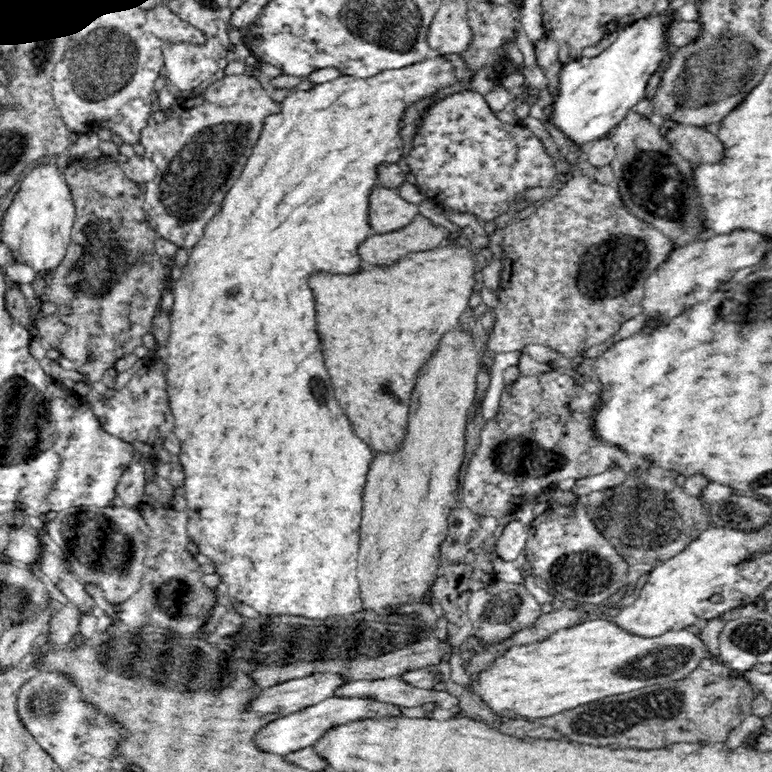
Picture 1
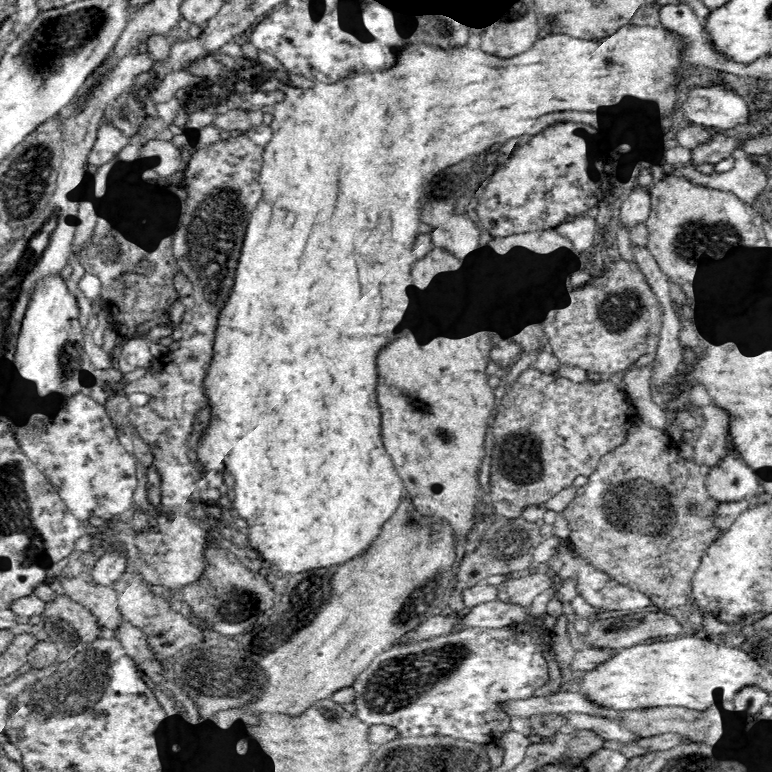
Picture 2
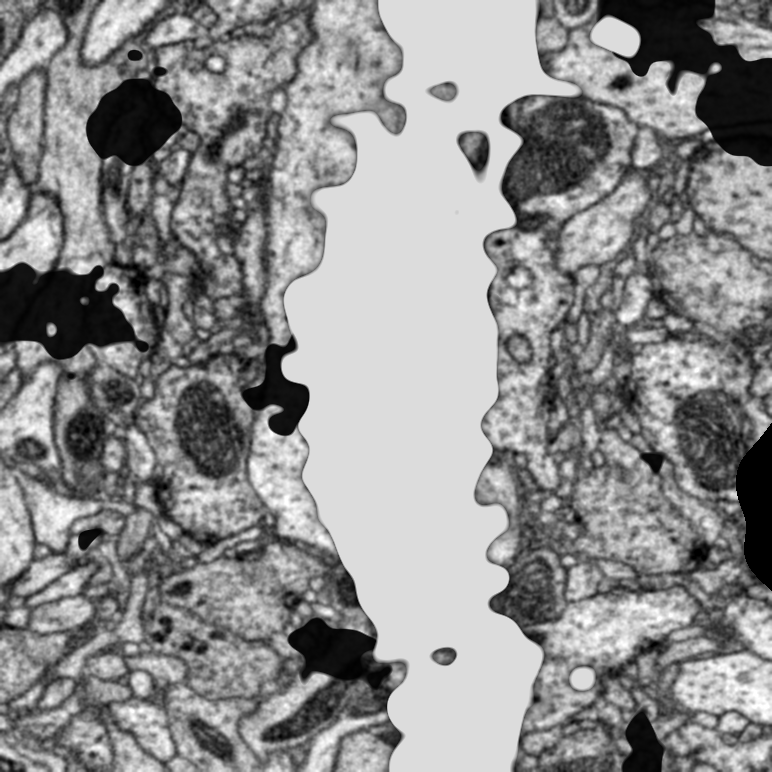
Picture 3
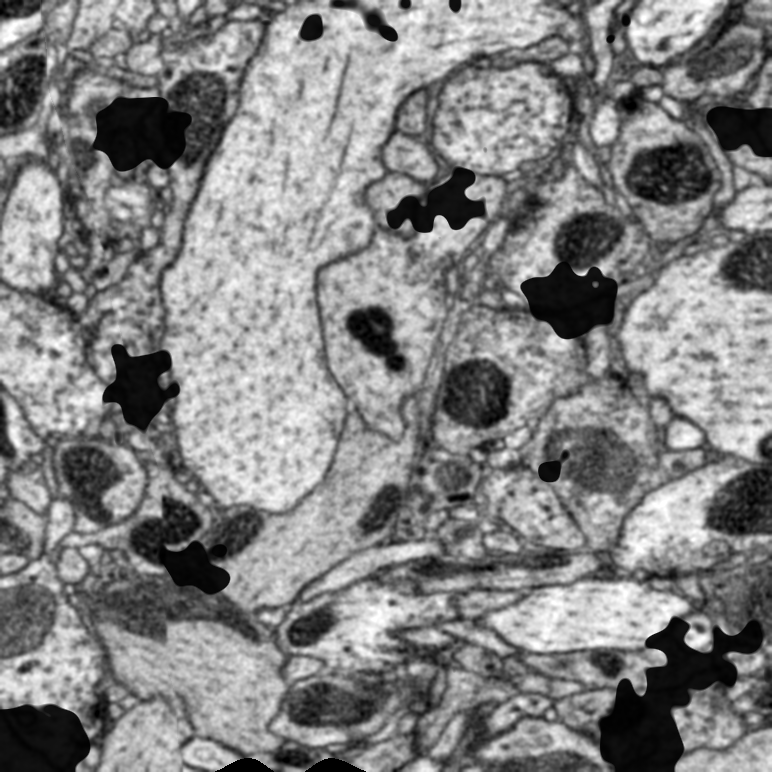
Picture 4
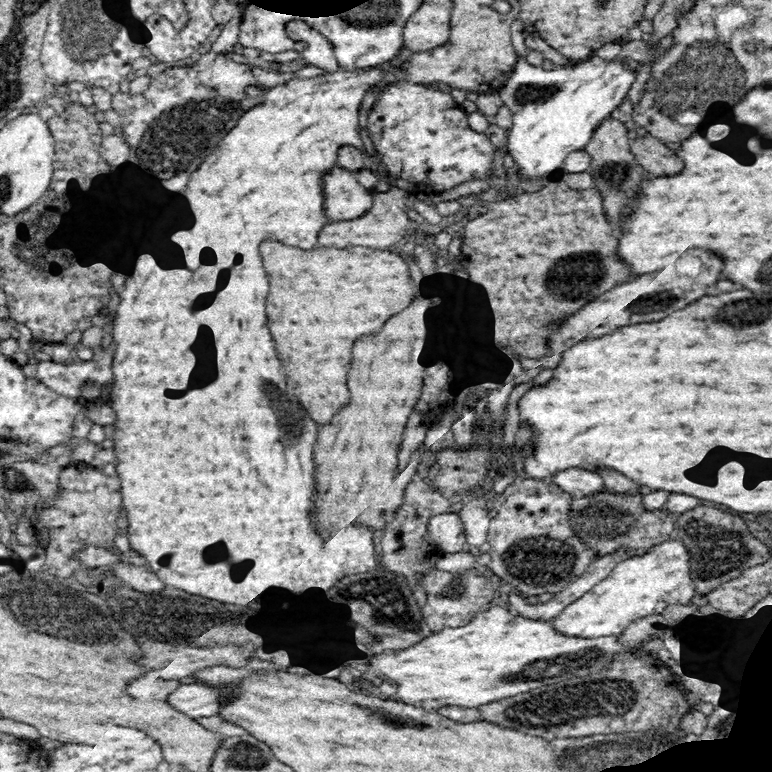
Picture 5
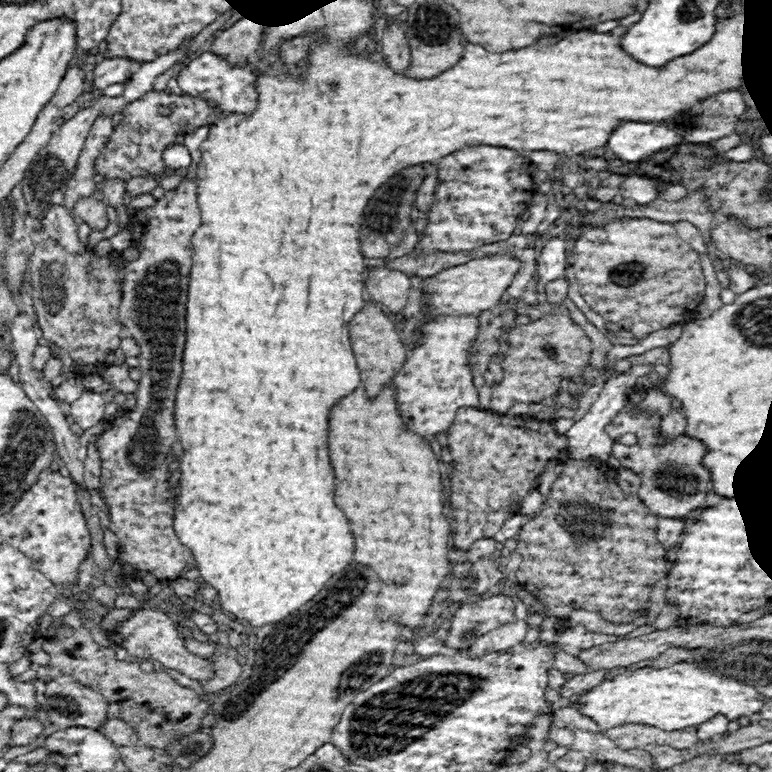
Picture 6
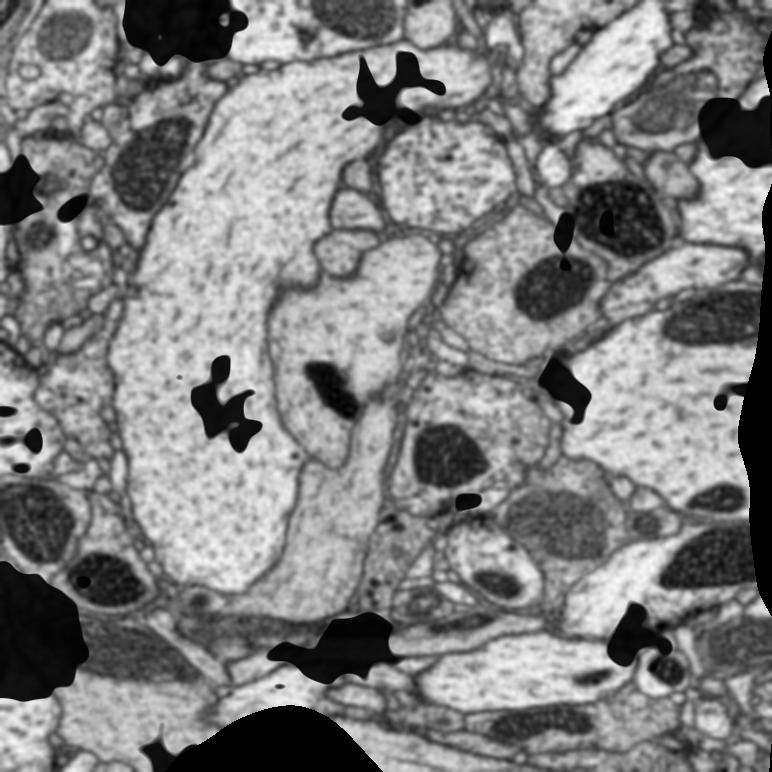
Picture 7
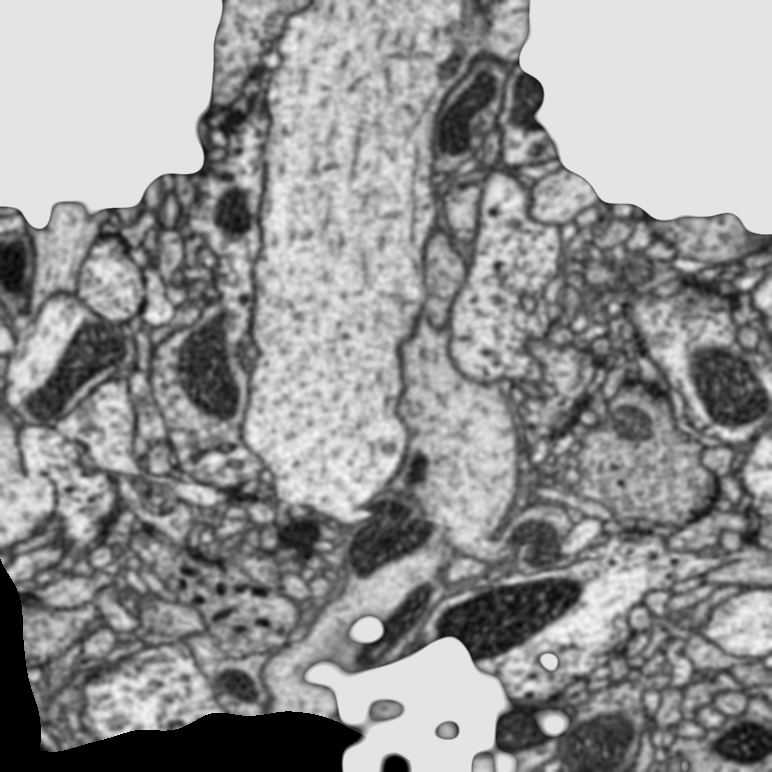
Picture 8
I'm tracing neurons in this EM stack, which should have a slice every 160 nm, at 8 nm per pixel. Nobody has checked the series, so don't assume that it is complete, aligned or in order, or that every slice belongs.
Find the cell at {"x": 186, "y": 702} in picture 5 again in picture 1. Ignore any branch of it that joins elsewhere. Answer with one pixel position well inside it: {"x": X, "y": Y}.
{"x": 298, "y": 731}

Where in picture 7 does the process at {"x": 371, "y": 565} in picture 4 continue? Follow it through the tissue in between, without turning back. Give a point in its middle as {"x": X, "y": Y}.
{"x": 259, "y": 665}

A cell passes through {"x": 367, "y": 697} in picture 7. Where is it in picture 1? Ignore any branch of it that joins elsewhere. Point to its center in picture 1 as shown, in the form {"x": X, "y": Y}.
{"x": 393, "y": 691}

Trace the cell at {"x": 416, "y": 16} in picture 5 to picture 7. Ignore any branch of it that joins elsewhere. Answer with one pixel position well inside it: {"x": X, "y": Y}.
{"x": 430, "y": 20}

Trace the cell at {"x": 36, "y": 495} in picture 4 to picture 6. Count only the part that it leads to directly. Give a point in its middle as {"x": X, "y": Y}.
{"x": 159, "y": 710}

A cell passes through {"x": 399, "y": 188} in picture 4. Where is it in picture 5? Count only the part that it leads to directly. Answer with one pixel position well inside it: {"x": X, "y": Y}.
{"x": 384, "y": 225}

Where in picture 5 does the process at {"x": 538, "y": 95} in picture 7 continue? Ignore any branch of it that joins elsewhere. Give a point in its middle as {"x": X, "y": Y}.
{"x": 577, "y": 8}

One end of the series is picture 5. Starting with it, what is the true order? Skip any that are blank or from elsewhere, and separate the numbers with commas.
5, 1, 7, 4, 2, 6, 8, 3

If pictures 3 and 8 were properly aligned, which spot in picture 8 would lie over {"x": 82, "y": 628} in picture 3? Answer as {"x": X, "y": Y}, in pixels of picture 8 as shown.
{"x": 122, "y": 596}

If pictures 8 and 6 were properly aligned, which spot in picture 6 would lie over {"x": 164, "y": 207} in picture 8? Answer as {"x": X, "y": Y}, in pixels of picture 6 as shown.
{"x": 97, "y": 309}

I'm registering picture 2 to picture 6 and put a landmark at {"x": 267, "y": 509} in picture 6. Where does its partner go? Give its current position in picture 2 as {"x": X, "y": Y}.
{"x": 324, "y": 450}

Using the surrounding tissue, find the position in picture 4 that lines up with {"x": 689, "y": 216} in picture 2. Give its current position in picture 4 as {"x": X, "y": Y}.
{"x": 652, "y": 158}

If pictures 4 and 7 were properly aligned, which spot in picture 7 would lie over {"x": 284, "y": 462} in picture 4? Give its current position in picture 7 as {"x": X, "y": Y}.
{"x": 249, "y": 529}

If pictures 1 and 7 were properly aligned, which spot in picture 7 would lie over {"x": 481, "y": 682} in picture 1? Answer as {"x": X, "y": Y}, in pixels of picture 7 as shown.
{"x": 389, "y": 680}

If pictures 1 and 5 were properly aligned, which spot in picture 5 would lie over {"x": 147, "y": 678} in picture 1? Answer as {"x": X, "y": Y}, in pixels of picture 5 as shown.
{"x": 75, "y": 645}

